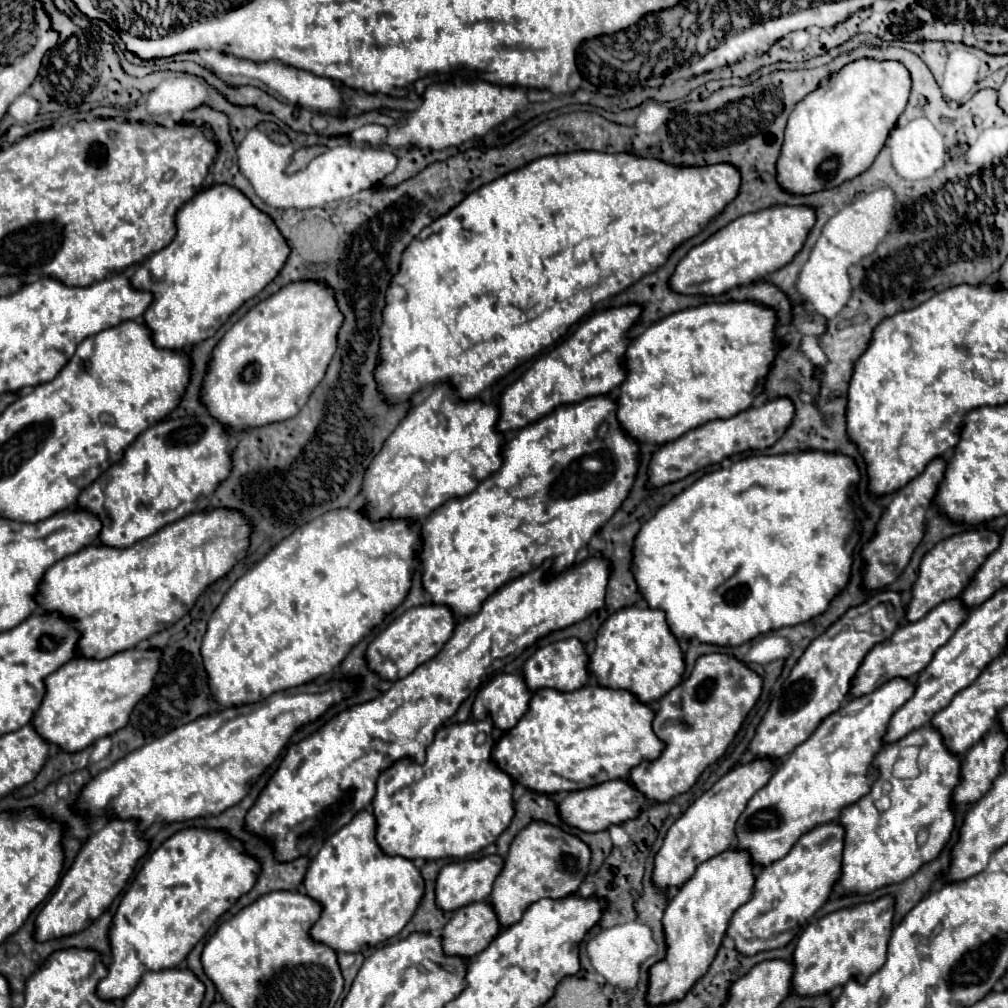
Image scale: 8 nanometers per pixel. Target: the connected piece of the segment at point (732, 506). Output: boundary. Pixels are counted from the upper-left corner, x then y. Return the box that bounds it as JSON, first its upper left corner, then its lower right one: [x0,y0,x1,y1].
[634,452,860,646]

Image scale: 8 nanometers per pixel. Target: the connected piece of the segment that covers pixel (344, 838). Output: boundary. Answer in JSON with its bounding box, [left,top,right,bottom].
[304,810,424,952]

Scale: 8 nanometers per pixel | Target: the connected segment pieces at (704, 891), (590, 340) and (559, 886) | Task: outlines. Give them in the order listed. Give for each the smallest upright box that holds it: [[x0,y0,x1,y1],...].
[[648,850,754,1006],[496,306,640,434],[490,822,590,928]]

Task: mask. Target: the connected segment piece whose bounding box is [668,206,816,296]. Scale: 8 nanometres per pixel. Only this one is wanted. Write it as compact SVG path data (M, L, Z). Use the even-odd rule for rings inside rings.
M772 206L754 214L732 220L722 230L714 232L708 240L688 250L676 264L668 284L678 294L704 294L718 296L736 286L744 286L786 266L804 246L816 214L806 206Z

